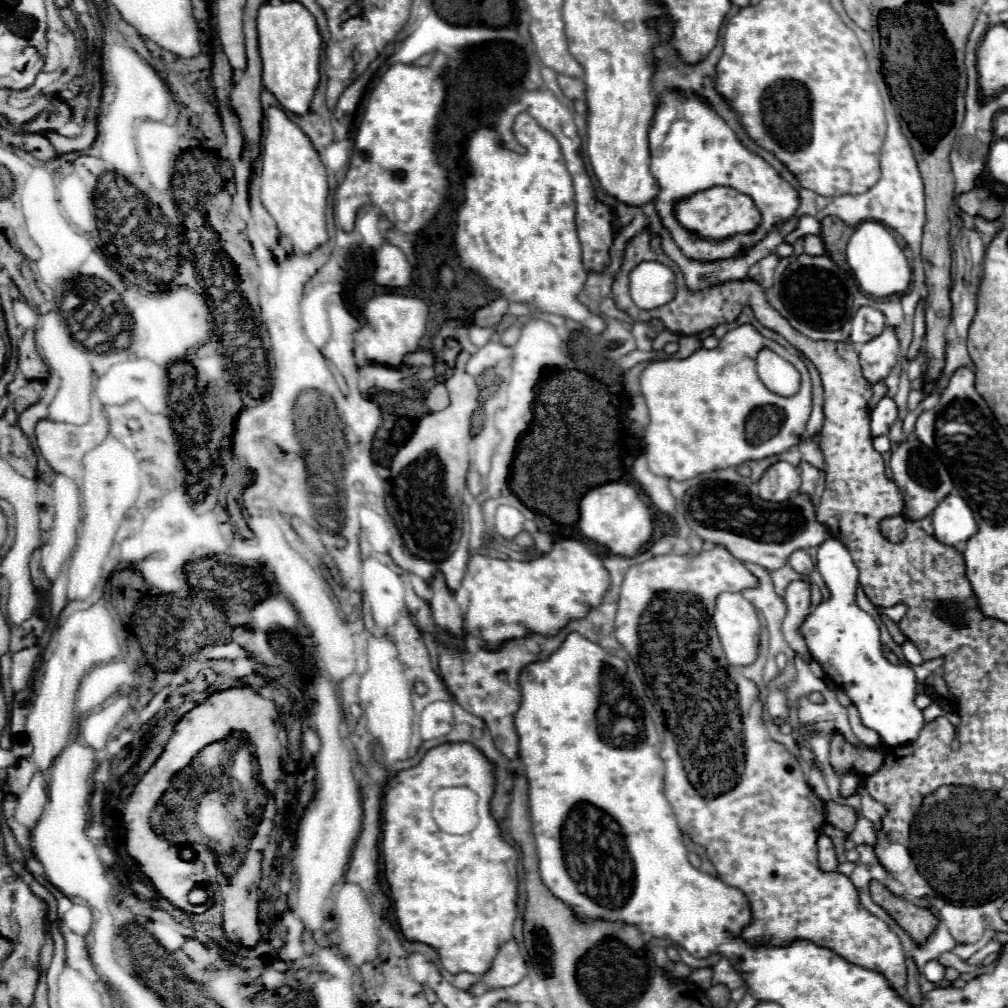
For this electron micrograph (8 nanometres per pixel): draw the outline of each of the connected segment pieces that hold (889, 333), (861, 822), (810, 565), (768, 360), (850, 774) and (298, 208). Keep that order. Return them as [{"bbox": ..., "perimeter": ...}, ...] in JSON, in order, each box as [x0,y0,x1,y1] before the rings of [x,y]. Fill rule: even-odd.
[{"bbox":[858,326,900,384],"perimeter":[[[886,326],[880,336],[862,344],[858,356],[860,356],[860,366],[864,370],[864,378],[870,384],[882,382],[890,374],[900,356],[900,344],[894,328]]]},{"bbox":[850,818,876,846],"perimeter":[[[858,818],[858,824],[856,824],[856,828],[852,830],[850,840],[854,840],[856,844],[874,846],[874,844],[876,844],[876,830],[874,830],[874,824],[872,824],[870,820],[866,820],[866,818]]]},{"bbox":[788,550,814,576],"perimeter":[[[796,550],[796,552],[792,552],[792,556],[788,558],[788,564],[790,564],[796,572],[800,572],[800,574],[804,574],[804,576],[808,576],[808,574],[814,572],[814,562],[812,562],[812,558],[810,558],[810,554],[808,554],[806,550]]]},{"bbox":[758,350,800,396],"perimeter":[[[772,350],[758,354],[758,376],[768,390],[780,396],[792,396],[800,388],[800,372]]]},{"bbox":[840,770,862,796],"perimeter":[[[846,770],[844,776],[842,776],[842,788],[840,788],[840,792],[844,796],[850,796],[854,792],[854,788],[860,784],[860,780],[862,778],[860,778],[860,774],[856,770]]]},{"bbox":[260,108,328,256],"perimeter":[[[268,108],[268,134],[262,142],[262,190],[260,198],[268,214],[274,218],[280,234],[290,238],[294,252],[308,256],[328,242],[326,230],[326,198],[328,174],[322,166],[308,136],[290,122],[284,110]]]}]

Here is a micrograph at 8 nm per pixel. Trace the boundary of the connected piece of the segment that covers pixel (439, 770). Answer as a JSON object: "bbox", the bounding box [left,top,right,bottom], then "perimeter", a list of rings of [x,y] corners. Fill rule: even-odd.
{"bbox":[382,742,518,974],"perimeter":[[[446,742],[426,752],[422,762],[410,770],[398,772],[386,788],[382,808],[382,856],[384,874],[394,900],[396,920],[406,940],[422,942],[436,950],[442,966],[450,972],[484,974],[490,968],[492,956],[496,956],[500,944],[512,938],[514,920],[518,916],[518,878],[516,862],[518,854],[502,834],[500,826],[490,812],[490,800],[494,796],[496,774],[494,764],[468,742]],[[444,786],[466,786],[474,790],[478,798],[480,824],[464,836],[452,836],[442,832],[432,818],[432,796]]]}

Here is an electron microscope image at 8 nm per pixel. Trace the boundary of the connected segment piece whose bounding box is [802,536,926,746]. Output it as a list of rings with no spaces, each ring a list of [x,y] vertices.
[[[830,536],[818,548],[816,568],[820,570],[832,596],[830,600],[823,601],[814,608],[802,624],[802,634],[812,658],[816,658],[816,662],[822,662],[822,668],[828,678],[832,678],[838,686],[844,686],[844,692],[858,708],[864,726],[876,730],[888,746],[900,746],[916,740],[926,722],[922,710],[914,704],[914,670],[912,666],[895,665],[884,658],[876,622],[870,614],[854,606],[858,568],[850,552],[844,548],[840,540]]]

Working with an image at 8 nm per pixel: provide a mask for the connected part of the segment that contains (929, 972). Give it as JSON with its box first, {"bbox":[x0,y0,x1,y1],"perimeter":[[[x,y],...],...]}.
{"bbox":[924,960,946,982],"perimeter":[[[938,960],[928,962],[926,968],[924,968],[924,974],[926,974],[926,978],[928,978],[930,982],[940,982],[940,980],[944,978],[944,972],[946,972],[946,968],[944,968]]]}

